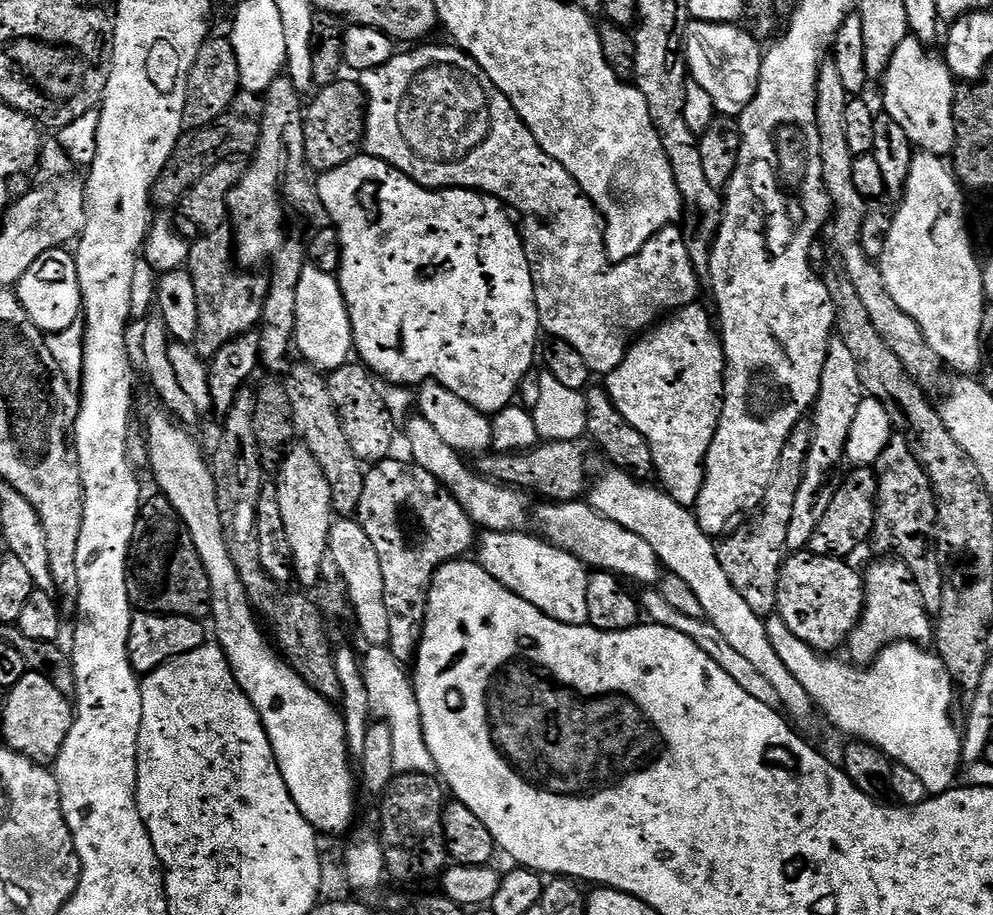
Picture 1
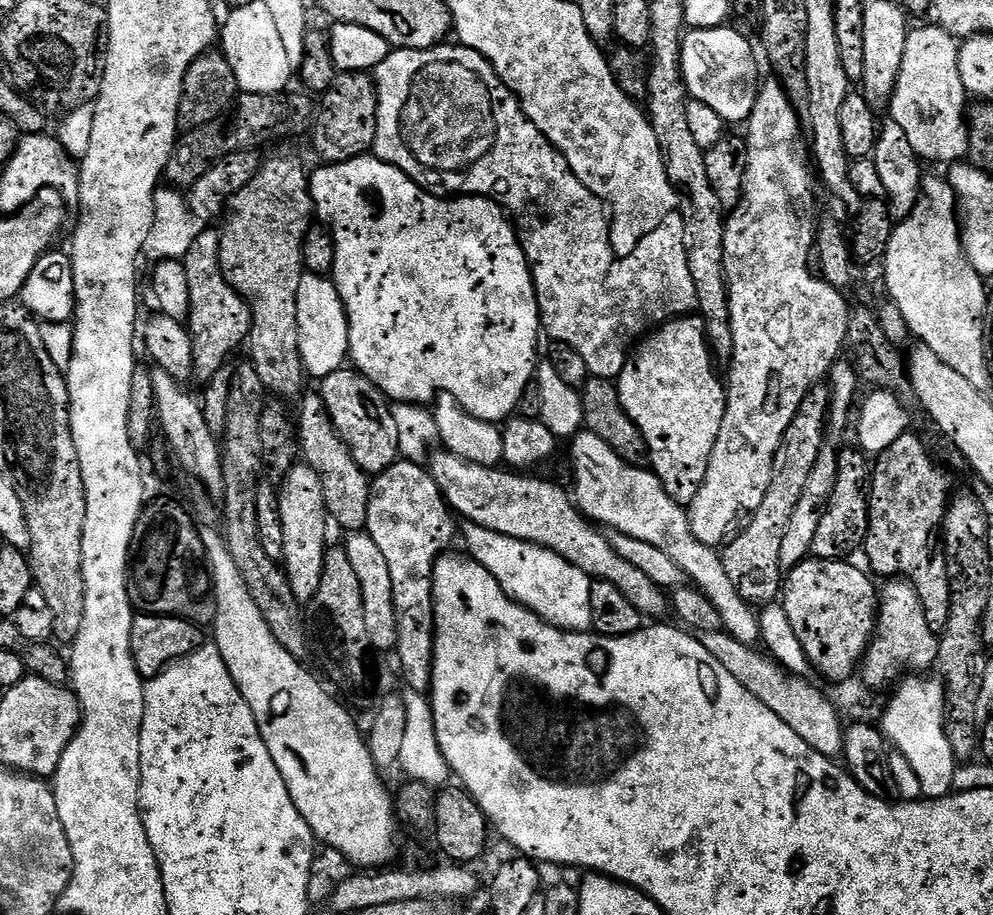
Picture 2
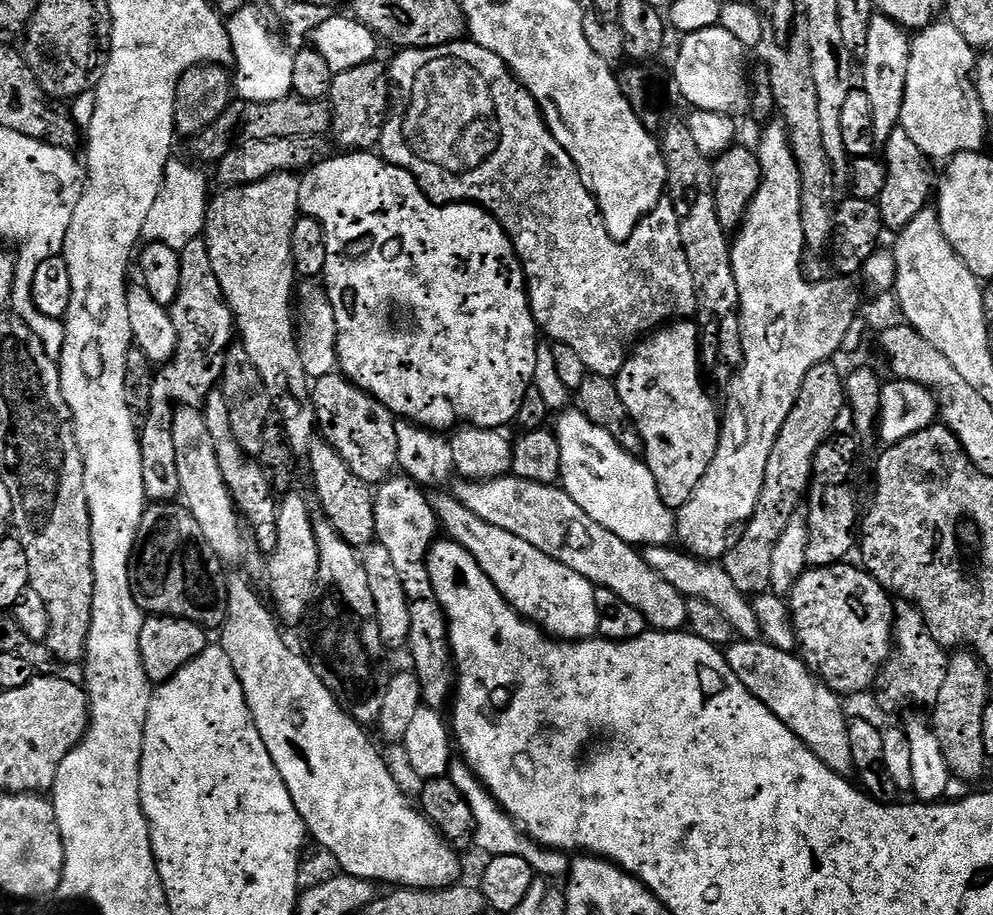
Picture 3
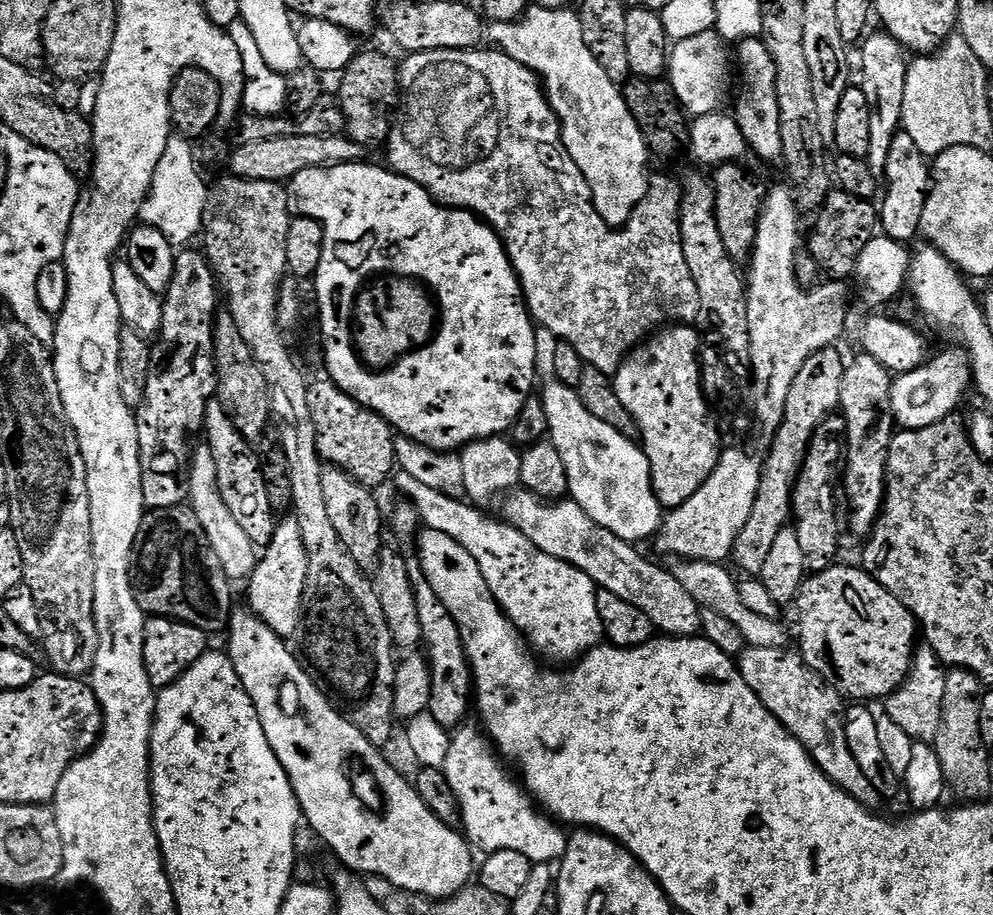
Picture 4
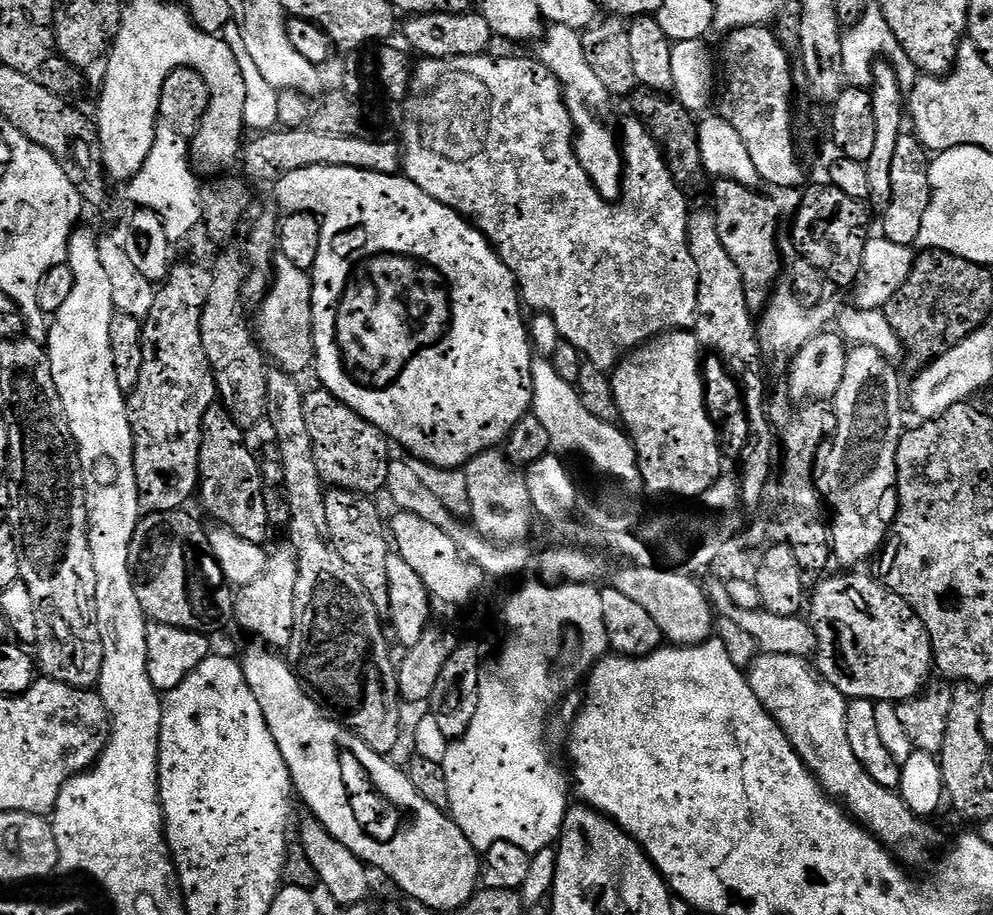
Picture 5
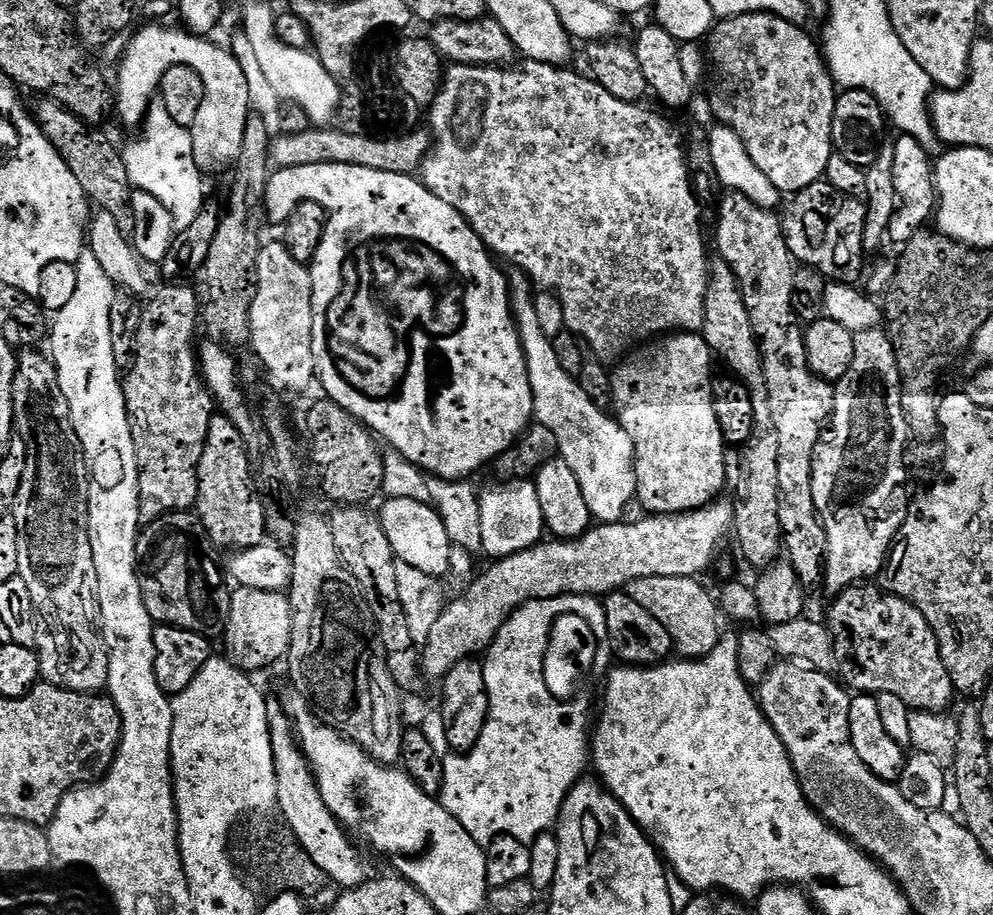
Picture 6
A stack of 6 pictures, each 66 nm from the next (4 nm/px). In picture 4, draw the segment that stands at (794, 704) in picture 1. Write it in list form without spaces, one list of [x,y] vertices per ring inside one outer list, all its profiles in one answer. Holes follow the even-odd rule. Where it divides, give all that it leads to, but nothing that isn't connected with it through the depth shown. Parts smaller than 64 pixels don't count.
[[[559,382],[549,383],[545,388],[548,389],[542,392],[542,399],[548,419],[548,436],[558,454],[562,454],[562,466],[566,466],[570,499],[582,506],[582,510],[586,510],[586,514],[590,514],[590,518],[594,518],[598,526],[610,530],[610,534],[629,542],[651,541],[660,530],[662,509],[652,489],[650,462],[643,447],[636,440],[624,437],[613,426],[608,426],[606,422],[590,414],[582,404],[577,389],[567,388]]]

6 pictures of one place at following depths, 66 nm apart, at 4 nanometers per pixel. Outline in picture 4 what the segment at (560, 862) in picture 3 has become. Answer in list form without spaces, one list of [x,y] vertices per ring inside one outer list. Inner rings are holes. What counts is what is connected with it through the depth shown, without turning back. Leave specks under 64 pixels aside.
[[[464,730],[455,733],[442,771],[460,803],[463,835],[480,854],[518,850],[518,854],[526,854],[532,864],[555,865],[566,854],[569,833],[542,814],[539,807],[532,808],[533,797],[496,758],[497,753],[487,739],[467,736]]]

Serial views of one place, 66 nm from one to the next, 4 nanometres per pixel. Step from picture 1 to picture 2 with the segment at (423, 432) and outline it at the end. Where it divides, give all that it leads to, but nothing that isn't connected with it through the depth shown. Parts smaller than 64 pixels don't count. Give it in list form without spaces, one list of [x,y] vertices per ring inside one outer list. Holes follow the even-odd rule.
[[[433,451],[429,455],[426,467],[434,478],[438,490],[442,490],[444,501],[449,504],[457,517],[465,516],[463,519],[467,523],[486,526],[486,530],[494,530],[494,534],[506,534],[506,538],[518,538],[543,548],[549,548],[566,562],[578,566],[578,570],[582,570],[586,575],[592,577],[593,581],[605,580],[618,586],[618,590],[622,590],[622,594],[626,594],[626,598],[630,598],[630,603],[640,612],[641,617],[656,616],[652,618],[660,618],[663,617],[660,615],[664,611],[666,613],[669,611],[669,593],[665,589],[659,588],[654,582],[650,582],[650,578],[646,578],[646,574],[642,574],[642,570],[638,570],[638,566],[632,566],[630,562],[626,562],[626,558],[622,558],[622,554],[618,554],[614,550],[611,539],[607,535],[603,536],[605,533],[599,527],[594,526],[593,521],[576,507],[573,497],[569,493],[567,496],[558,485],[532,476],[536,474],[521,474],[516,470],[500,472],[499,467],[487,468],[481,464],[466,462],[453,452],[439,451]]]

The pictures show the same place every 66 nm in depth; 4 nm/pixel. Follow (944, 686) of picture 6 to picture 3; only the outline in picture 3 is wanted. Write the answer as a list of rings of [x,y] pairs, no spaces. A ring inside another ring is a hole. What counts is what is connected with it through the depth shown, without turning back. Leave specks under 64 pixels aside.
[[[841,562],[831,564],[825,568],[809,568],[802,574],[802,578],[798,578],[798,582],[793,586],[790,593],[790,623],[793,632],[796,634],[796,642],[798,645],[799,655],[802,657],[804,664],[818,679],[823,682],[827,688],[832,689],[837,694],[845,694],[844,692],[864,692],[868,687],[875,685],[878,680],[878,673],[887,665],[888,657],[894,651],[894,600],[889,593],[884,591],[882,585],[869,576],[863,567],[852,565],[852,562]]]

